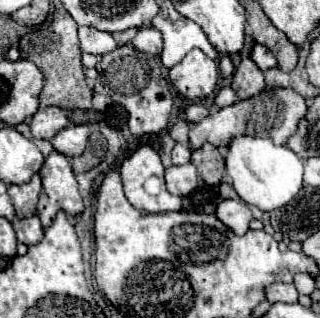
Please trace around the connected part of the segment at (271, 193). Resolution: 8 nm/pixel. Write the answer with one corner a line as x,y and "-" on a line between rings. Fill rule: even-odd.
235,137
225,153
233,189
245,203
255,205
261,211
273,211
287,205
303,185
303,161
287,145
273,145
269,137

